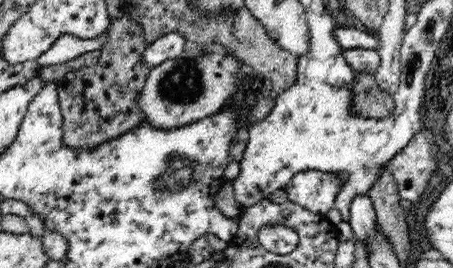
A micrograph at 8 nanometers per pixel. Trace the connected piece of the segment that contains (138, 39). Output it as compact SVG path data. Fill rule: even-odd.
M130 17L112 20L107 31L106 45L101 49L101 56L96 65L67 73L56 83L58 105L63 117L63 142L68 147L94 147L101 141L114 139L124 132L136 128L146 119L143 109L137 105L140 92L152 66L143 62L143 51L150 44L142 26Z

